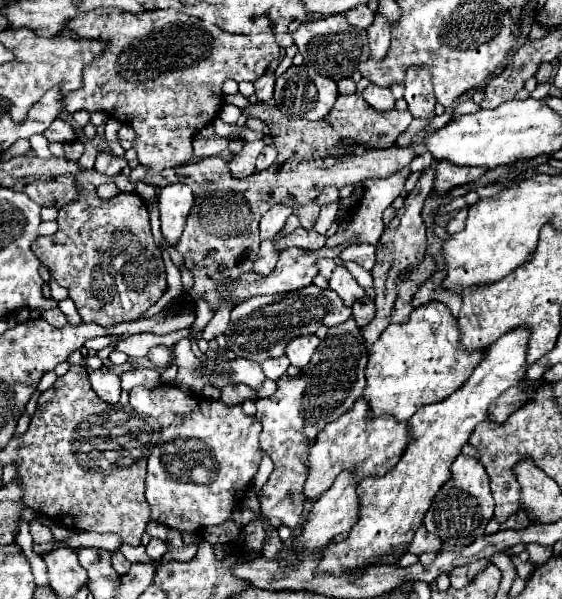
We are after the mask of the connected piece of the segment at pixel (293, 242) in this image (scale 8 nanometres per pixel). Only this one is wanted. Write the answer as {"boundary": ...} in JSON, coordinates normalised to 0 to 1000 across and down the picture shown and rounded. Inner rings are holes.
{"boundary":[[[528,381],[521,384],[511,397],[500,397],[493,404],[493,417],[504,417],[511,411],[532,411],[543,417],[568,417],[578,407],[578,394],[564,391],[564,387],[546,387],[543,381]]]}

